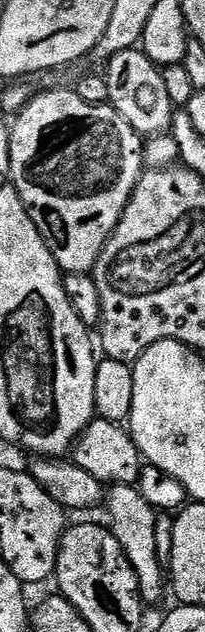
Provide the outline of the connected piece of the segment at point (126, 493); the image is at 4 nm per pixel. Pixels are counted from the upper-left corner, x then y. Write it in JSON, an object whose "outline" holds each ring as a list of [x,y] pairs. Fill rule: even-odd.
{"outline":[[[137,485],[110,486],[104,498],[104,511],[110,517],[108,529],[116,536],[128,564],[138,581],[138,591],[142,594],[143,603],[158,602],[162,593],[167,593],[168,580],[164,575],[164,566],[157,559],[156,552],[156,511],[144,500],[144,496],[138,491]]]}

